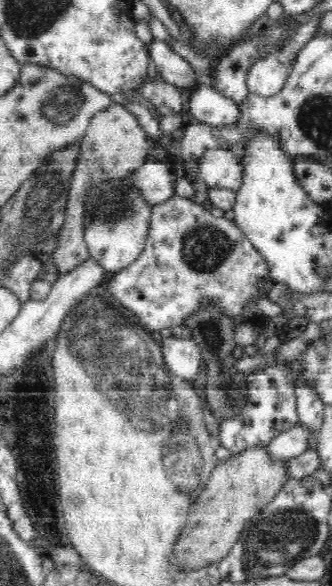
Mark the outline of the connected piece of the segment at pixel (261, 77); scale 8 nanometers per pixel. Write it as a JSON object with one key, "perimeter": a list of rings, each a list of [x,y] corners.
{"perimeter":[[[277,54],[260,58],[247,72],[247,88],[256,96],[273,97],[284,88],[291,69],[281,63]]]}

